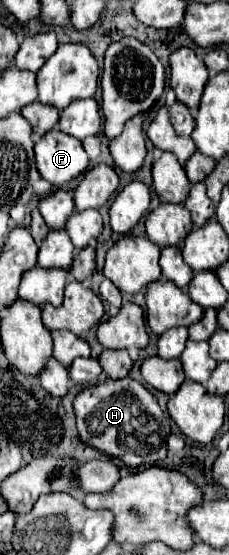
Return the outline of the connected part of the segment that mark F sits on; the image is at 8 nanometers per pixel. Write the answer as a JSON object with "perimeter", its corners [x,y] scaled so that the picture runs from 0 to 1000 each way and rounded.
{"perimeter":[[[262,234],[210,238],[148,263],[166,310],[236,339],[271,339],[306,324],[384,306],[384,277],[349,252],[288,245]]]}

